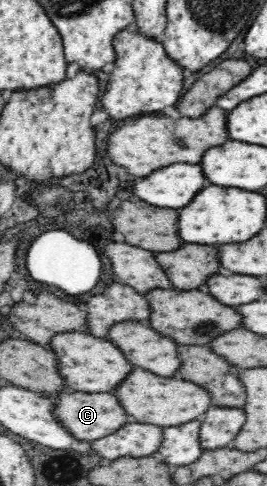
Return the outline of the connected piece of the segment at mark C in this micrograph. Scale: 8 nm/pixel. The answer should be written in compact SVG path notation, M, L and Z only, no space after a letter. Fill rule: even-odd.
M61 392L59 397L59 403L56 403L57 409L55 409L58 421L63 423L65 429L71 431L71 435L80 439L81 441L92 442L96 439L101 439L105 435L111 435L114 431L117 431L119 427L123 427L131 421L125 408L121 407L119 399L111 393L65 393Z

